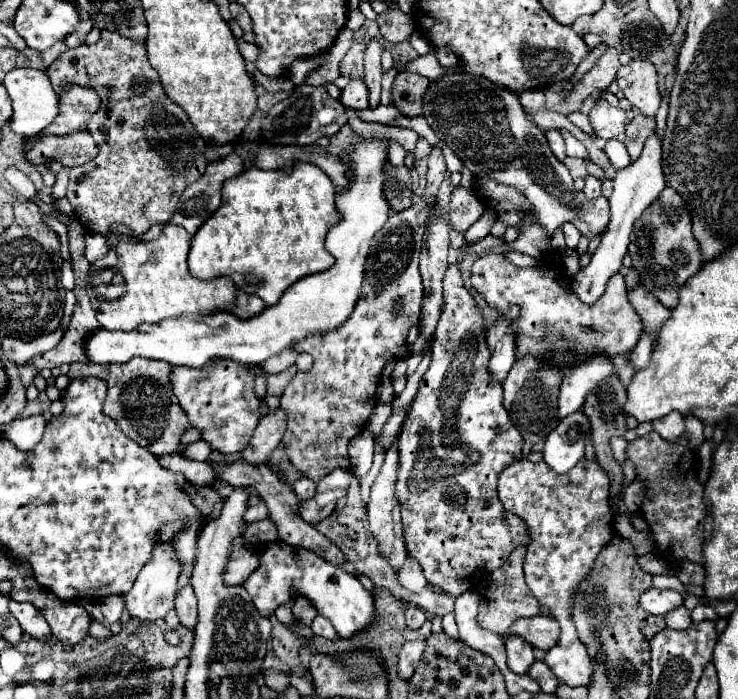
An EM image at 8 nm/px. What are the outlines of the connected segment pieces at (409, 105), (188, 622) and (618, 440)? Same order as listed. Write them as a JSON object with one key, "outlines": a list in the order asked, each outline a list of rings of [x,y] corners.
{"outlines":[[[[402,71],[396,75],[394,81],[394,107],[404,115],[404,117],[420,117],[422,115],[422,97],[428,87],[428,79],[416,73]]],[[[184,585],[178,593],[176,593],[176,609],[178,609],[178,617],[180,617],[180,623],[188,629],[192,629],[196,625],[196,595],[194,595],[194,589],[192,585]]],[[[613,437],[610,440],[610,446],[614,453],[614,458],[618,463],[623,464],[625,461],[625,450],[627,446],[627,441],[624,437]]]]}

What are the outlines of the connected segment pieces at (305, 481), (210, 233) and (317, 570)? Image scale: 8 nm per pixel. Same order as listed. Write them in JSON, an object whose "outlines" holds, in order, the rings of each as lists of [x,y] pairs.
{"outlines":[[[[300,477],[292,487],[294,487],[294,493],[298,495],[298,499],[302,499],[302,501],[312,499],[312,495],[316,493],[316,483],[310,481],[308,477]]],[[[298,163],[292,171],[264,171],[260,167],[252,167],[236,179],[228,179],[222,187],[222,195],[224,203],[220,205],[220,211],[216,211],[216,215],[212,215],[212,219],[208,219],[208,223],[204,223],[204,227],[200,227],[192,237],[188,255],[188,269],[192,277],[230,277],[244,293],[260,297],[266,305],[274,305],[298,279],[332,267],[334,259],[324,249],[324,239],[330,227],[340,221],[340,213],[336,211],[334,183],[318,167],[310,163]]],[[[276,543],[262,547],[260,567],[244,583],[244,589],[254,599],[260,615],[274,615],[274,609],[290,599],[292,587],[298,591],[298,595],[306,595],[320,615],[330,619],[342,639],[350,639],[374,623],[374,597],[362,587],[362,583],[354,575],[346,573],[342,567],[322,563],[322,559],[316,559],[312,551],[300,551],[288,545],[280,547]]]]}

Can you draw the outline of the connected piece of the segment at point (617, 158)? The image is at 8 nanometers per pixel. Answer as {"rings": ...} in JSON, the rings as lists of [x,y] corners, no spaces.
{"rings":[[[616,139],[606,141],[604,153],[608,155],[608,159],[610,159],[610,163],[612,163],[614,167],[626,167],[626,165],[630,165],[630,157],[628,157],[626,145],[622,145],[622,143],[616,141]]]}

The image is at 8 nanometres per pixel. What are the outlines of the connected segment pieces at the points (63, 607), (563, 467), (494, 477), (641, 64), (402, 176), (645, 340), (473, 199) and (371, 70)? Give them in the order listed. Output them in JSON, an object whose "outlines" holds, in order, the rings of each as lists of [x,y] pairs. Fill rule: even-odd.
{"outlines":[[[[44,593],[44,603],[40,609],[44,609],[44,617],[50,619],[48,625],[52,629],[52,635],[64,645],[80,643],[88,635],[90,615],[84,611],[84,607],[72,601],[62,601],[56,595],[46,595],[48,593]]],[[[576,411],[560,421],[560,425],[548,435],[546,447],[542,451],[544,461],[556,473],[570,471],[582,457],[588,437],[588,417]]],[[[452,265],[448,267],[446,271],[446,277],[444,277],[444,309],[442,309],[442,315],[440,315],[440,321],[436,325],[436,331],[434,331],[434,341],[430,345],[432,349],[432,363],[430,363],[430,369],[424,373],[422,381],[420,381],[420,389],[418,389],[418,395],[414,399],[414,403],[410,405],[410,411],[408,411],[408,419],[404,421],[404,427],[402,427],[402,433],[398,437],[398,477],[396,477],[396,491],[394,491],[394,497],[398,499],[400,503],[400,515],[402,515],[402,527],[404,527],[404,543],[406,543],[406,549],[408,549],[408,555],[414,557],[422,571],[424,571],[424,577],[426,581],[432,585],[432,587],[438,587],[440,591],[452,595],[452,597],[458,597],[466,591],[472,591],[474,585],[478,581],[482,581],[480,577],[496,571],[498,567],[502,567],[508,559],[508,555],[516,549],[516,547],[526,547],[528,541],[530,541],[530,535],[528,535],[528,527],[526,523],[518,517],[518,515],[512,515],[510,511],[504,511],[504,507],[500,507],[500,499],[496,499],[496,485],[498,485],[498,477],[500,473],[516,463],[520,457],[522,457],[522,445],[524,445],[524,439],[520,435],[520,431],[512,425],[512,419],[508,415],[508,411],[504,409],[504,403],[502,403],[502,385],[498,381],[494,381],[490,377],[490,371],[488,371],[488,361],[490,361],[490,349],[488,349],[488,343],[486,343],[486,331],[484,331],[484,319],[482,319],[482,313],[480,309],[476,307],[476,301],[474,297],[466,291],[464,283],[462,283],[462,275],[460,275],[460,265]]],[[[632,61],[618,69],[616,83],[624,97],[644,115],[656,115],[660,107],[660,91],[656,67],[648,61]]],[[[384,165],[384,195],[394,213],[400,213],[412,205],[412,175],[406,165]]],[[[644,333],[630,353],[630,363],[634,365],[635,371],[644,369],[650,363],[650,355],[652,355],[652,335]]],[[[456,187],[450,195],[448,203],[448,219],[454,231],[464,233],[470,225],[474,225],[484,213],[484,205],[472,189]]],[[[370,41],[364,55],[364,83],[368,87],[368,107],[376,109],[380,103],[380,79],[382,79],[382,67],[380,67],[380,53],[382,47],[378,41]]]]}

